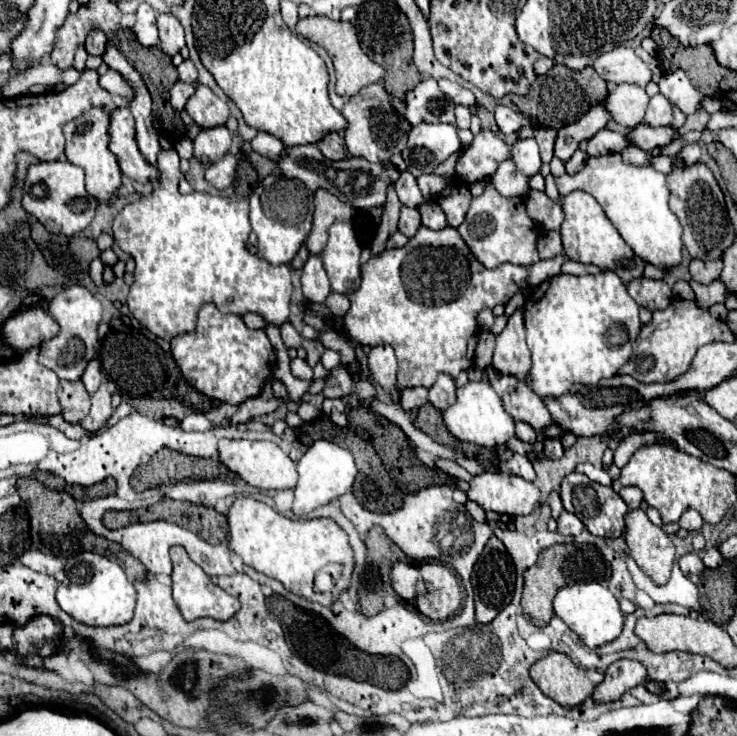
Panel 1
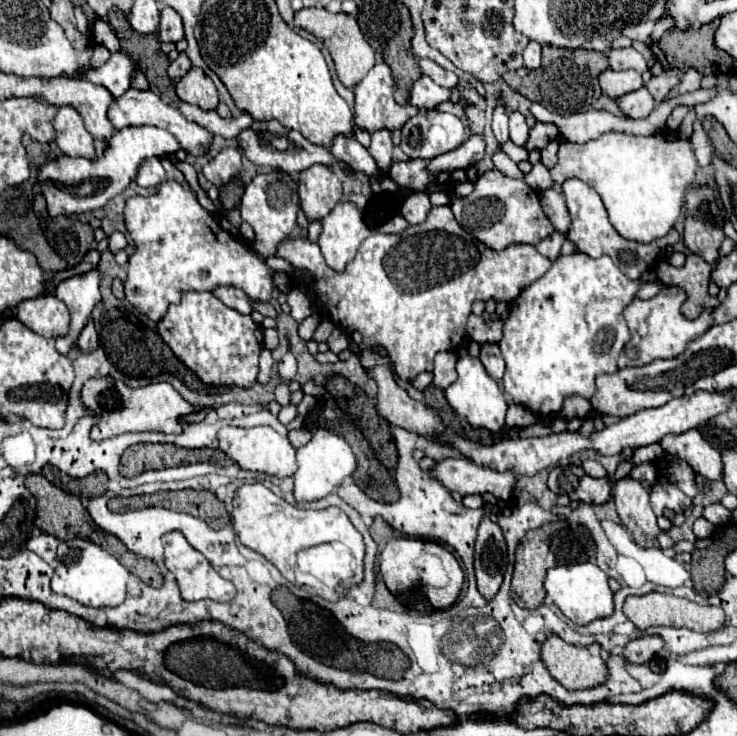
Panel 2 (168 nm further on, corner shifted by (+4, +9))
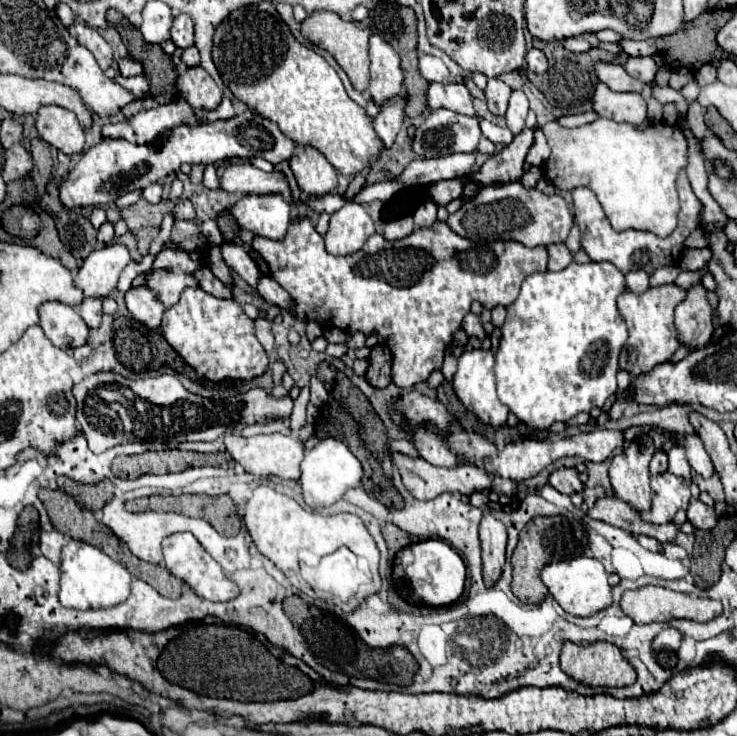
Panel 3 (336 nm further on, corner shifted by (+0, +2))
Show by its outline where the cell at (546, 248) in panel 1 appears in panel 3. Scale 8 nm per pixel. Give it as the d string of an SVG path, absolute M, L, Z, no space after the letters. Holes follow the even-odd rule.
M554 243L548 247L548 271L562 271L572 263L572 253L564 243Z

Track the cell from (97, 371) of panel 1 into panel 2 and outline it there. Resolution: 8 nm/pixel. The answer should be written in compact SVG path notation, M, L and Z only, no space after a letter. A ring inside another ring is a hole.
M92 320L88 322L88 326L82 330L80 338L78 338L78 348L82 354L88 354L88 352L94 352L98 348L99 332L95 324L92 324Z

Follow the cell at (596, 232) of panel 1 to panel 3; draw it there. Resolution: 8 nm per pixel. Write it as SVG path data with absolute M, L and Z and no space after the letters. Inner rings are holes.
M686 171L678 173L676 179L676 187L678 187L678 195L680 195L680 215L678 215L678 227L672 231L672 235L668 237L658 237L650 231L636 231L636 229L628 229L628 231L614 231L612 225L608 223L596 195L586 189L586 187L578 187L572 191L574 197L574 219L582 231L582 247L584 251L590 255L592 261L610 261L614 263L622 273L628 273L632 269L644 269L648 275L652 275L654 269L662 267L662 265L676 265L676 259L680 261L680 251L684 249L684 241L686 237L700 227L700 213L702 213L702 203L696 199L696 195L692 193L692 187L686 179Z

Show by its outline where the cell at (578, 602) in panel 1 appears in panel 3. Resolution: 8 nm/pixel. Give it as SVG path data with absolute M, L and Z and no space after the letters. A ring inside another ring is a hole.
M580 555L580 557L574 557L570 561L548 563L542 569L542 581L548 587L550 595L562 605L562 609L572 613L572 615L588 617L588 615L594 615L594 613L612 605L608 575L604 571L604 565L594 557Z

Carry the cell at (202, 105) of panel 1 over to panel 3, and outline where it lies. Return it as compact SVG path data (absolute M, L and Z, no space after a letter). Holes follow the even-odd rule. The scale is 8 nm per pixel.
M200 65L188 67L178 77L176 87L178 87L180 97L196 109L198 107L216 109L216 105L222 101L222 89L214 83L214 79Z

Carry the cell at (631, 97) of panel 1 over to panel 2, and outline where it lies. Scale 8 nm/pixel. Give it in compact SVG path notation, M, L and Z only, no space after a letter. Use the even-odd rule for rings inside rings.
M604 70L604 74L600 74L600 88L606 96L610 96L612 100L630 94L634 90L640 90L644 86L642 76L636 70L622 70L622 72L614 72L614 70Z

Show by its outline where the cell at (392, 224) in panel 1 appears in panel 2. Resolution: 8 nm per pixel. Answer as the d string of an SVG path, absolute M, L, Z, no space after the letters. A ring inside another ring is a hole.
M380 130L376 134L372 134L372 144L368 148L368 152L372 154L372 158L376 160L376 166L380 170L380 174L376 176L376 180L384 180L392 168L392 140L390 140L390 132L388 130Z

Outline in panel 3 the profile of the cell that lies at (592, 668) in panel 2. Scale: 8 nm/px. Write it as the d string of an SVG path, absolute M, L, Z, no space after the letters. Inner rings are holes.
M596 641L590 645L576 645L576 643L564 643L560 653L560 667L568 677L584 683L584 685L602 685L602 687L626 687L636 681L634 667L624 659L620 647L608 643L608 641Z

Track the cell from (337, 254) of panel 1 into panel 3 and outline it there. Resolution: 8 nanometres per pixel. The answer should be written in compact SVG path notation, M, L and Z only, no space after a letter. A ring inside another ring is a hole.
M346 203L342 209L332 213L324 241L328 253L348 255L362 249L362 245L374 233L374 221L368 215L366 207L360 203Z

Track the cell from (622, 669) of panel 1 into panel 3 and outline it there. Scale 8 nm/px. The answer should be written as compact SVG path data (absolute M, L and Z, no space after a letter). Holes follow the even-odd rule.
M666 627L654 641L654 649L656 651L662 651L662 649L670 649L670 651L676 651L682 643L682 633L674 627Z

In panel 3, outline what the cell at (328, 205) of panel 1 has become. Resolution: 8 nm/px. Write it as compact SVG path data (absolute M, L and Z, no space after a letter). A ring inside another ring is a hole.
M296 145L290 169L298 181L298 187L310 195L326 195L336 189L336 169L330 161L312 145Z

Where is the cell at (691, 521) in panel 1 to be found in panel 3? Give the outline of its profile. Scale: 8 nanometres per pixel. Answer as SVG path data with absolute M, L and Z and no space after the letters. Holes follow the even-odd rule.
M670 471L652 475L650 487L652 487L652 505L648 511L640 511L640 517L644 521L662 525L672 521L678 509L688 509L690 487L682 477Z

